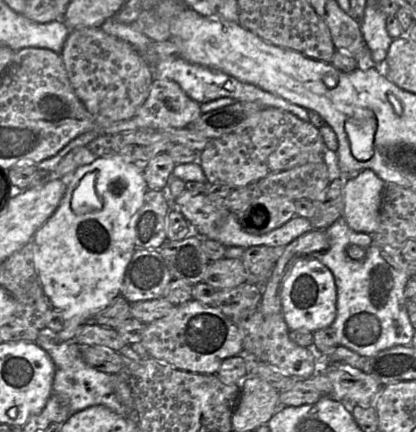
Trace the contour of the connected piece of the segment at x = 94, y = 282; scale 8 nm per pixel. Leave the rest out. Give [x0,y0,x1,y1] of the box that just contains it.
[33,157,148,342]

